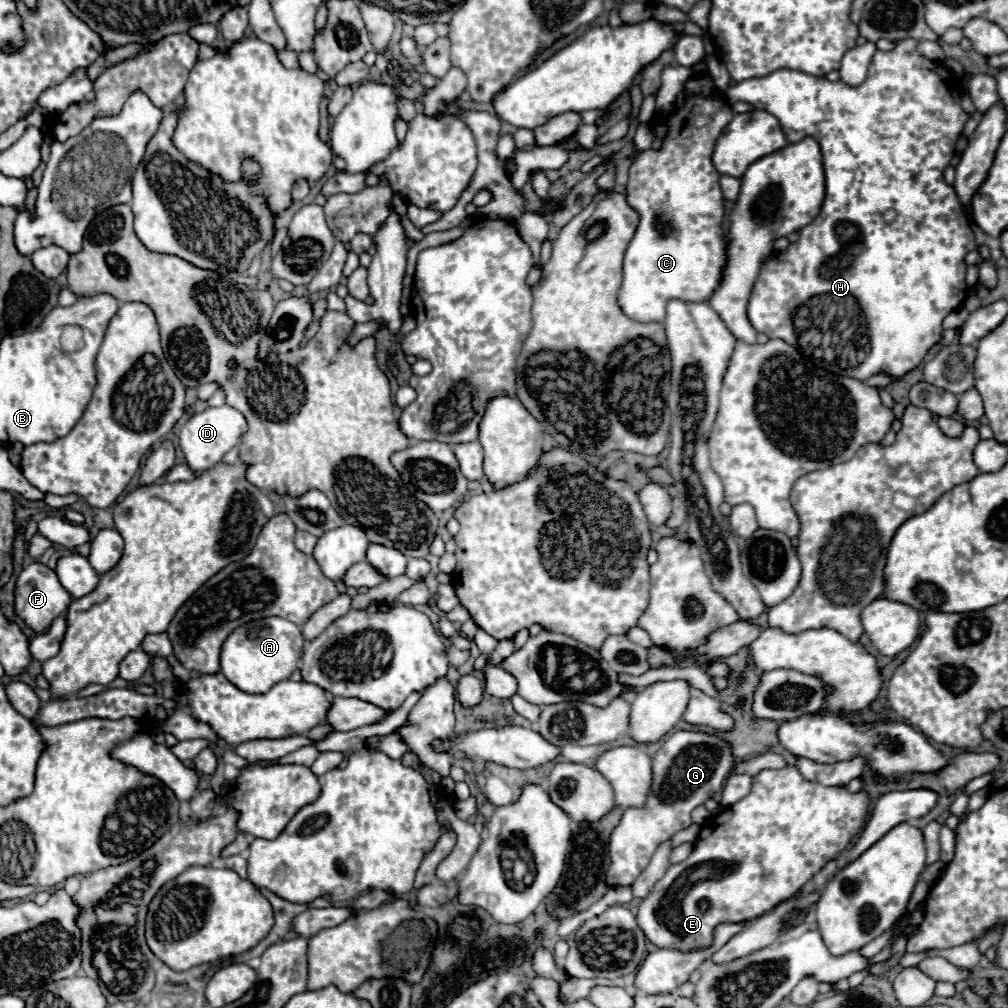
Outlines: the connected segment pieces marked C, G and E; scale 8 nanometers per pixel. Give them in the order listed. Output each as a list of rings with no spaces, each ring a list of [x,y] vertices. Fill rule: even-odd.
[[[708,75],[690,77],[684,89],[688,93],[686,105],[684,109],[674,111],[672,115],[666,117],[672,129],[668,131],[662,149],[642,151],[630,167],[626,199],[640,213],[640,225],[624,255],[624,281],[618,293],[618,305],[626,317],[640,323],[652,323],[652,321],[662,323],[666,313],[666,303],[672,299],[694,301],[694,303],[708,301],[712,293],[720,287],[722,271],[724,265],[728,263],[728,255],[726,255],[728,239],[722,229],[724,197],[720,191],[720,173],[712,165],[712,153],[716,139],[720,137],[728,121],[732,121],[734,113],[726,103],[726,99],[718,97]]]
[[[700,731],[672,733],[654,755],[654,777],[646,805],[626,809],[622,821],[612,831],[612,865],[606,873],[606,883],[612,887],[634,885],[636,877],[648,867],[648,861],[652,861],[652,853],[658,849],[658,845],[668,841],[674,833],[688,829],[692,825],[692,811],[722,791],[736,761],[738,759],[734,757],[730,743],[716,735]]]
[[[796,767],[760,771],[752,779],[752,791],[736,805],[724,807],[718,815],[702,825],[694,843],[694,851],[678,865],[670,865],[668,873],[656,883],[654,891],[642,901],[636,915],[640,929],[660,949],[698,951],[714,941],[714,929],[720,923],[752,921],[778,903],[790,899],[810,883],[814,873],[834,859],[850,839],[860,831],[868,813],[868,797],[864,791],[850,793],[844,787],[820,787],[802,779]]]

